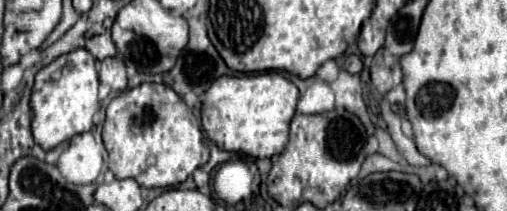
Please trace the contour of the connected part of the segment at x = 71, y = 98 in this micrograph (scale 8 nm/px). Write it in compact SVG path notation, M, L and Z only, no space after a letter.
M76 49L56 57L50 65L42 67L34 79L30 109L34 113L32 135L44 151L50 151L62 141L72 139L72 135L90 131L94 125L94 113L100 109L96 59L86 49Z

